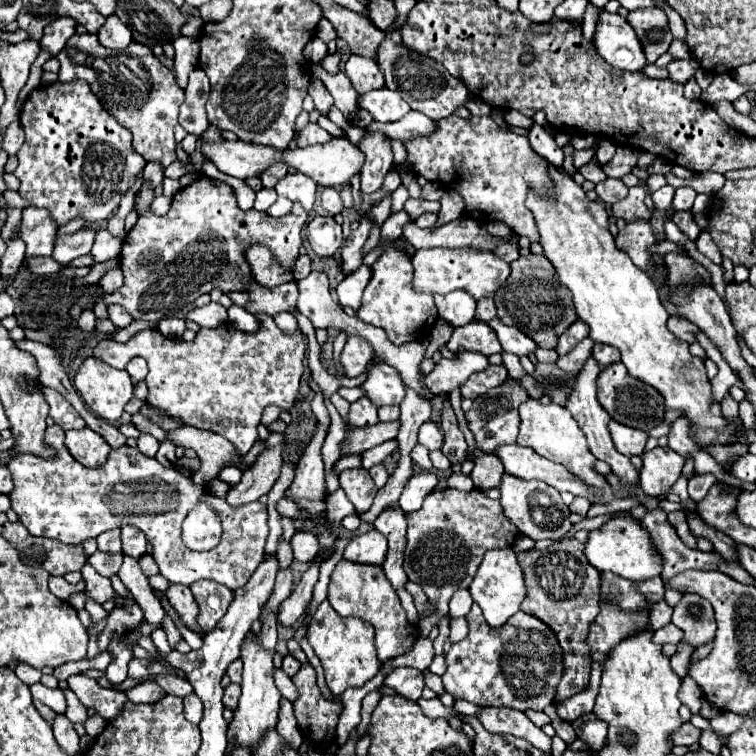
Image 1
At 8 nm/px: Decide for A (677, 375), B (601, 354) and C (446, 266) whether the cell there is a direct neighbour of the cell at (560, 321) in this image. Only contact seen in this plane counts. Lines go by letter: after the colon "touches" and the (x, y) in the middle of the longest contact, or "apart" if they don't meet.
A: touches (563, 284)
B: apart
C: touches (504, 282)

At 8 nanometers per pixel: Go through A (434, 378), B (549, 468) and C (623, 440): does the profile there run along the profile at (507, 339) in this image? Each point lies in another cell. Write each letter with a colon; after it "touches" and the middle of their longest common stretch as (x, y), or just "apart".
A: apart
B: apart
C: apart

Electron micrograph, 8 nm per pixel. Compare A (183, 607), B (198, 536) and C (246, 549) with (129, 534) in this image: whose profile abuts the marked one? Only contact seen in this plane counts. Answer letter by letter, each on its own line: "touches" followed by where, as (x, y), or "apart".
A: apart
B: apart
C: touches (138, 529)

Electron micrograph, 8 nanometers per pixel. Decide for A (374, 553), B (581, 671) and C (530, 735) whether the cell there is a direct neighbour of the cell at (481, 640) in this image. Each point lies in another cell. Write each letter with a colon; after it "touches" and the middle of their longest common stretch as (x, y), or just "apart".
A: apart
B: touches (558, 643)
C: touches (502, 706)

